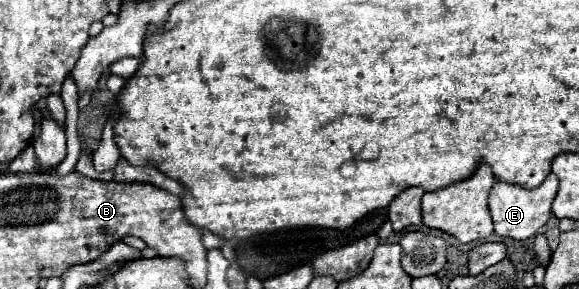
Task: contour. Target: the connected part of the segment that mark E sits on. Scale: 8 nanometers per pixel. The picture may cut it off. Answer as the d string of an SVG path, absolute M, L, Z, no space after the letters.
M548 176L538 188L532 188L532 190L516 184L494 182L494 188L490 190L490 196L488 196L488 208L494 220L494 234L504 238L514 238L514 240L526 240L530 236L536 236L538 230L548 222L552 214L552 200L556 192L558 192L556 176Z

